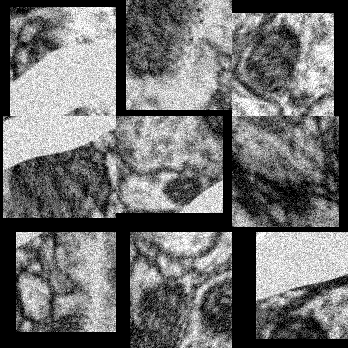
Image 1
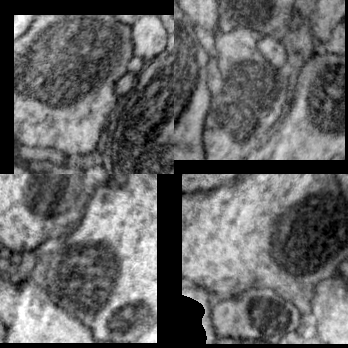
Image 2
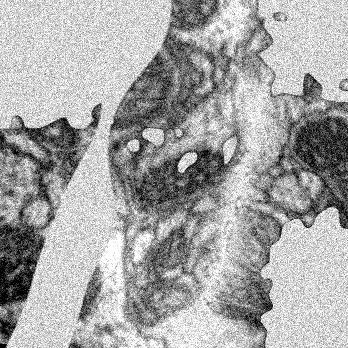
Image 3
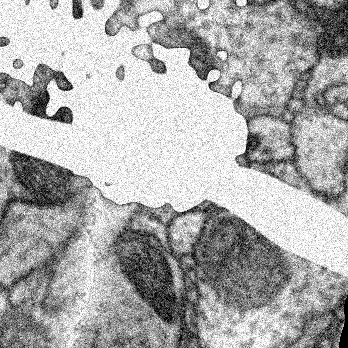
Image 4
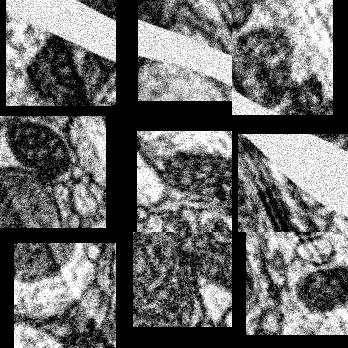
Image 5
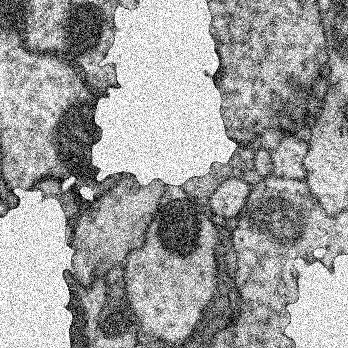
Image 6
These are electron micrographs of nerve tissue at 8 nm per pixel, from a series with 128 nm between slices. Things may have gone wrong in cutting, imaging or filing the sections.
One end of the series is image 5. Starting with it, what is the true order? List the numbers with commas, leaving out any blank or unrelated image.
5, 3, 2, 1, 4, 6

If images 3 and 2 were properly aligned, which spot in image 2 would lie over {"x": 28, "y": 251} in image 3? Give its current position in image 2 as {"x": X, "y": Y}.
{"x": 330, "y": 82}

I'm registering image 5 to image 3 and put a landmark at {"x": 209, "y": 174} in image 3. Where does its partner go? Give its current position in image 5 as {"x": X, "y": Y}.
{"x": 203, "y": 187}

